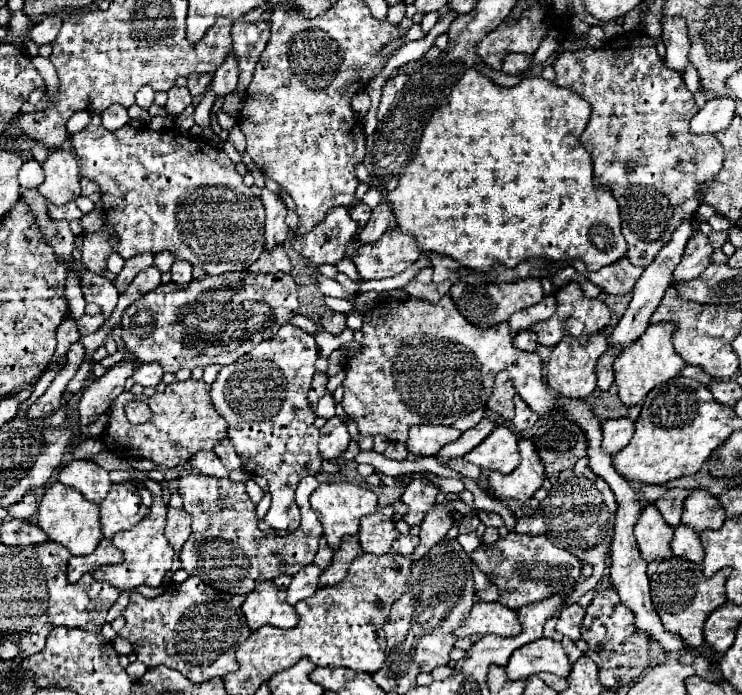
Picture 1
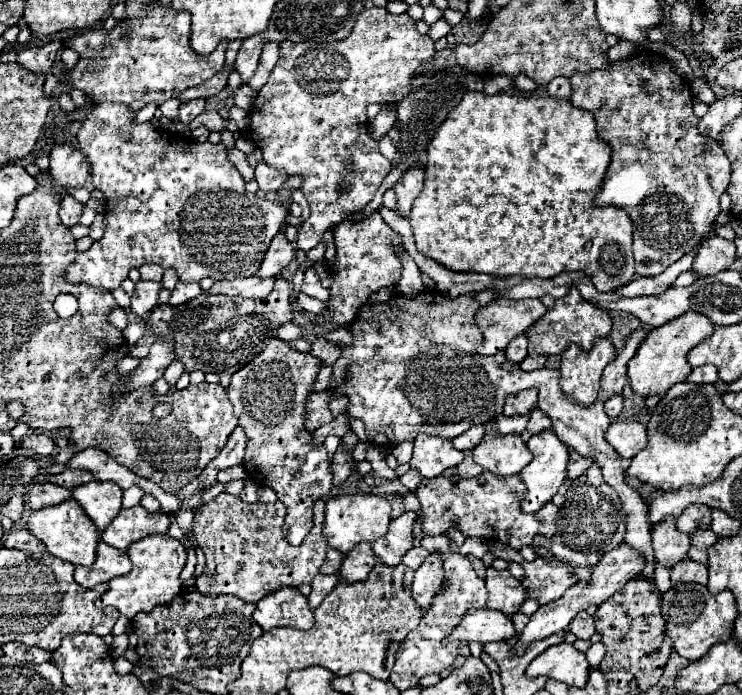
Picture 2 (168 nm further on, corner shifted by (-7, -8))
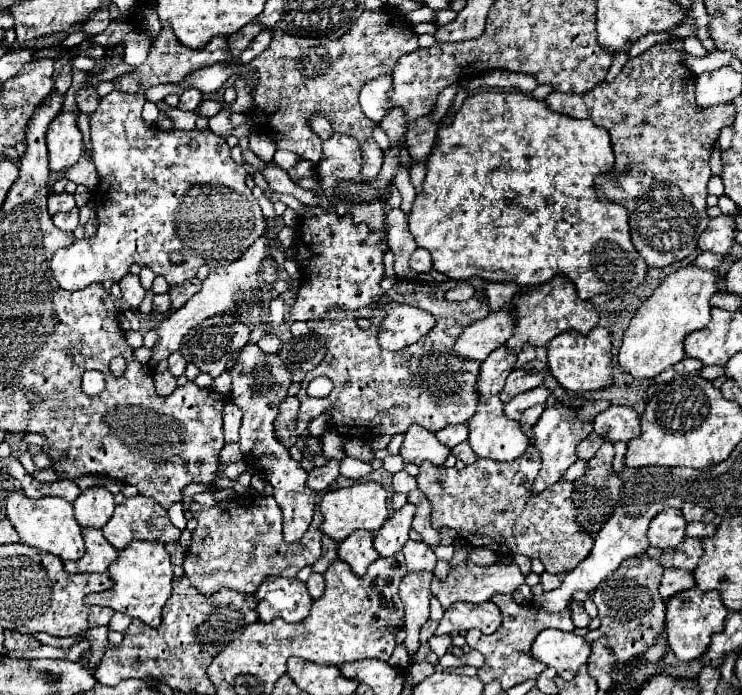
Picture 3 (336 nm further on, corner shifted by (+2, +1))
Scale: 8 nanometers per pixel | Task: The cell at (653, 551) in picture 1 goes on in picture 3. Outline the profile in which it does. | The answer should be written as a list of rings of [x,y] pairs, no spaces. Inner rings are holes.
[[[664,509],[660,511],[648,529],[648,541],[656,549],[678,547],[686,537],[686,521],[682,519],[680,509]]]

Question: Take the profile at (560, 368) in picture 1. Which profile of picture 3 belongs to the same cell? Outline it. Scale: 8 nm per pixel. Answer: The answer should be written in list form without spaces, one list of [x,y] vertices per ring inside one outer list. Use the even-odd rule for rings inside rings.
[[[594,327],[586,335],[566,331],[548,343],[548,369],[556,381],[570,393],[582,395],[586,391],[598,391],[612,385],[612,363],[610,363],[610,333],[604,327]]]

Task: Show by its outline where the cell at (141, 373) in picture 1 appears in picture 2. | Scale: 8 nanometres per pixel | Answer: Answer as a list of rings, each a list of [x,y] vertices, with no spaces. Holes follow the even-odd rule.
[[[175,360],[167,370],[165,370],[165,380],[173,386],[173,384],[177,384],[177,380],[181,378],[181,374],[185,372],[185,368],[183,368],[183,364],[179,364],[179,360]]]

